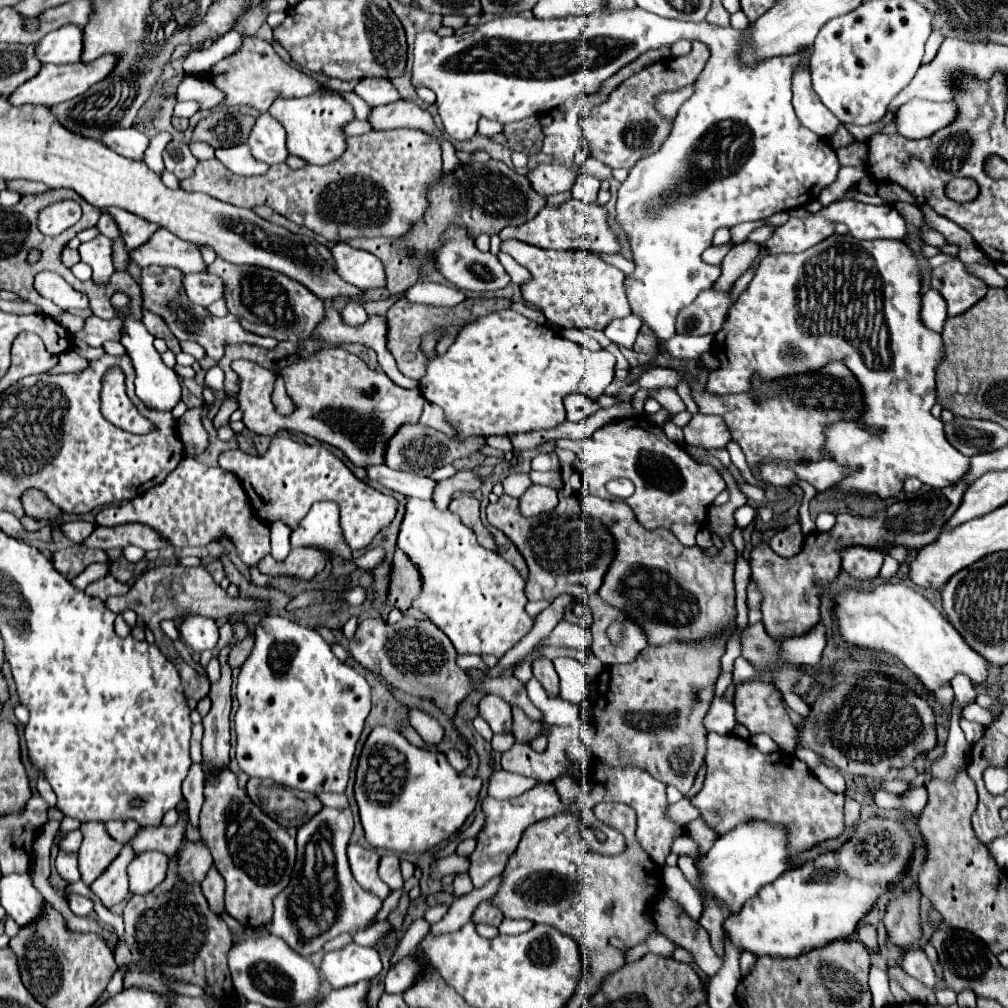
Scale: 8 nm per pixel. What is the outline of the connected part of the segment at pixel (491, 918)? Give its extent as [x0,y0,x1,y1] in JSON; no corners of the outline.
[471,901,503,925]

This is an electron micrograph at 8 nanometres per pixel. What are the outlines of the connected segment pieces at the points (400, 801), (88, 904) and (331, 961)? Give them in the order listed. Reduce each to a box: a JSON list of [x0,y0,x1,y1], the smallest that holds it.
[[355,725,481,855],[69,895,93,917],[321,943,381,989]]

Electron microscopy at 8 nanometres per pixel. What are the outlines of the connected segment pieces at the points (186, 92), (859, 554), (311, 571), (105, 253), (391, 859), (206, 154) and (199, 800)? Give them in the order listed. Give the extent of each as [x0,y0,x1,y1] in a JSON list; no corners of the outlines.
[[177,75,223,109],[839,547,883,579],[257,549,329,579],[79,235,113,285],[379,855,403,889],[189,143,215,161],[183,763,203,827]]

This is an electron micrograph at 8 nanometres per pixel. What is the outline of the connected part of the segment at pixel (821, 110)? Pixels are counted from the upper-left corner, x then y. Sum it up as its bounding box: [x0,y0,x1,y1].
[793,69,839,137]

